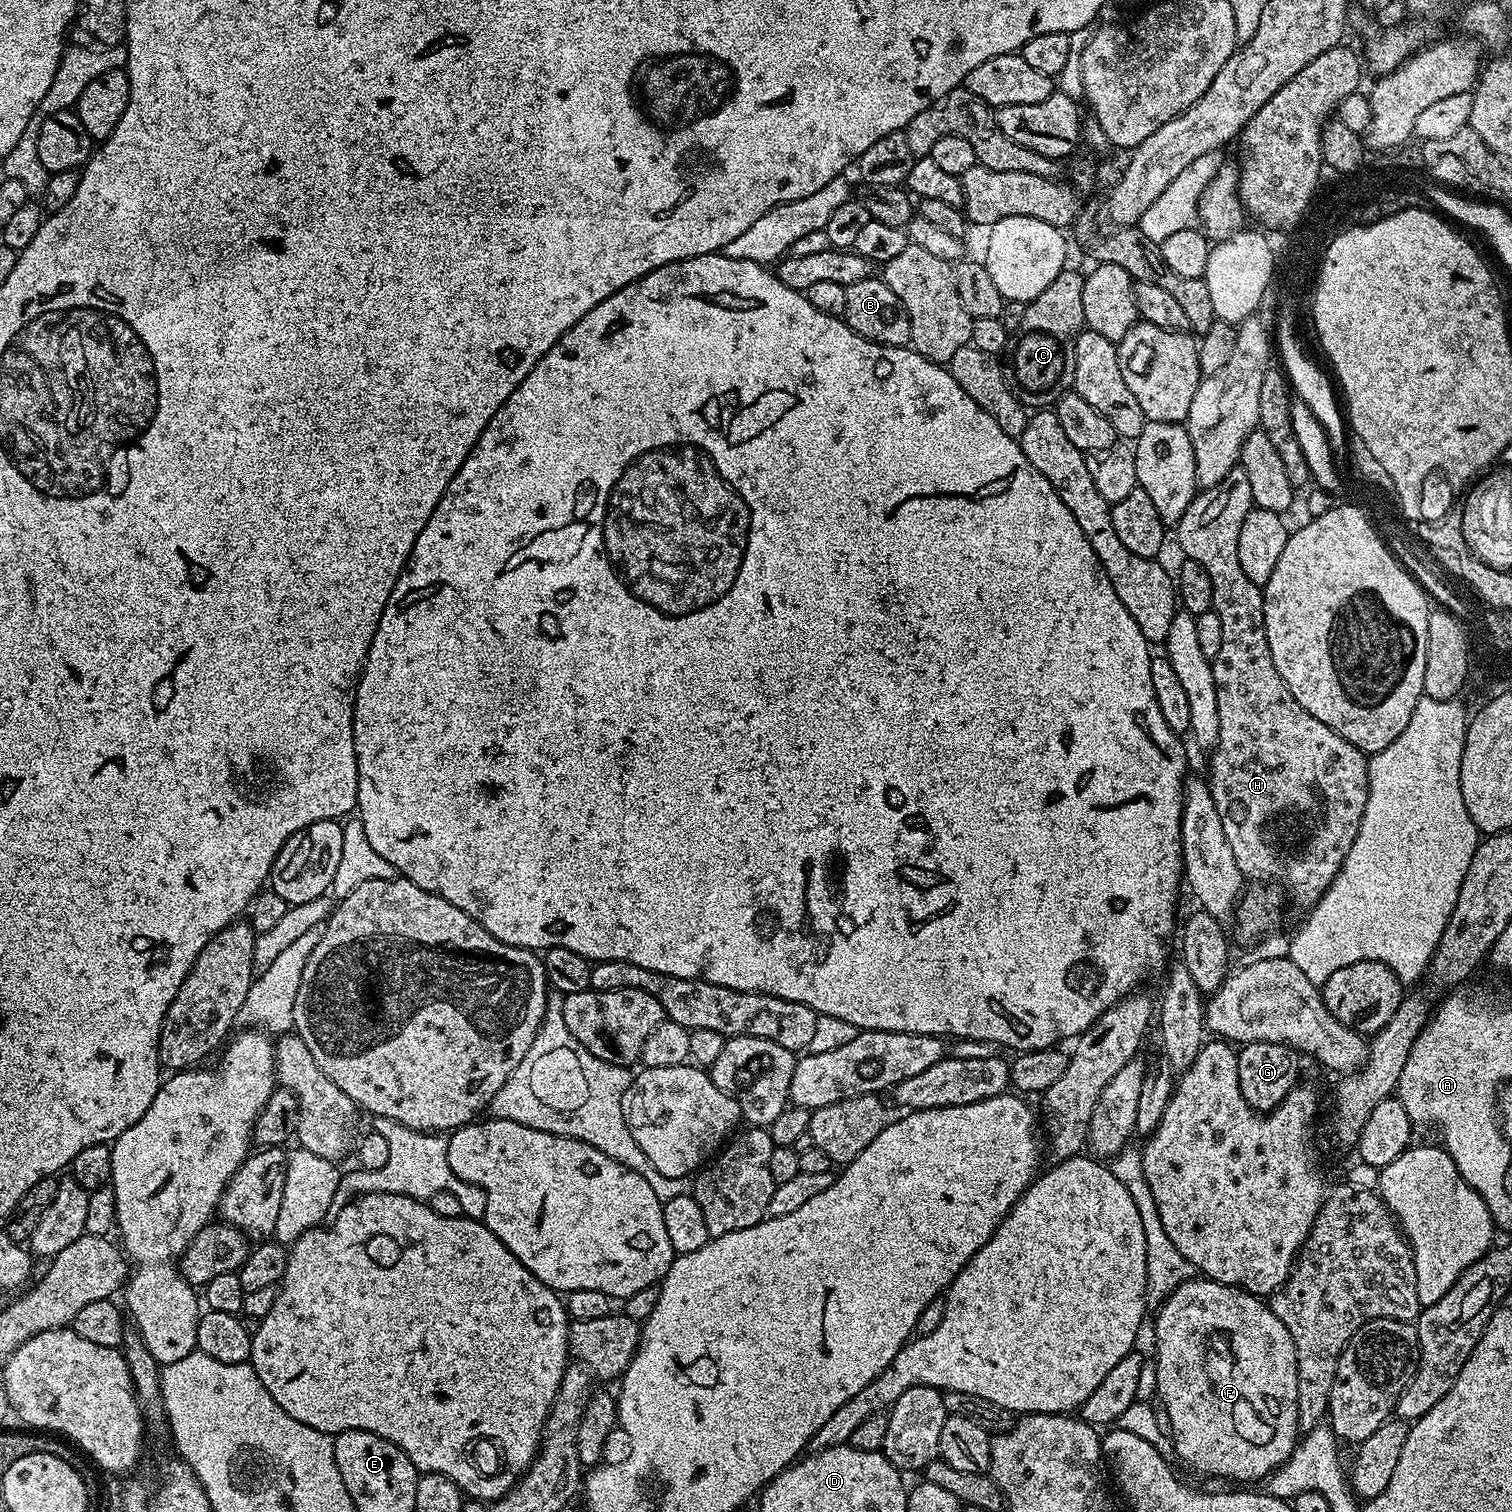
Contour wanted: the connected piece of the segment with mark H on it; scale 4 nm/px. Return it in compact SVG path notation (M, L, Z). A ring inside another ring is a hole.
M1237 466L1212 488L1197 491L1195 498L1186 506L1186 514L1175 524L1176 540L1180 543L1183 555L1189 560L1198 562L1206 574L1210 574L1210 582L1214 586L1212 611L1218 614L1222 622L1222 646L1218 654L1210 661L1214 678L1214 694L1218 702L1218 738L1215 748L1211 749L1212 773L1206 776L1210 786L1210 794L1214 794L1214 806L1218 806L1218 818L1222 818L1222 831L1226 833L1226 842L1230 842L1230 850L1234 853L1234 862L1238 862L1238 870L1245 881L1269 880L1272 884L1281 884L1288 891L1288 896L1303 910L1311 910L1324 896L1324 891L1334 882L1344 864L1346 854L1350 854L1350 846L1354 846L1354 838L1358 838L1358 826L1362 826L1362 814L1366 814L1366 798L1368 797L1368 761L1369 757L1358 746L1346 742L1342 734L1330 730L1326 722L1318 722L1310 710L1306 710L1290 694L1286 682L1278 674L1274 666L1274 658L1270 654L1270 646L1266 642L1264 629L1264 593L1261 585L1250 582L1238 563L1238 533L1242 531L1242 522L1246 522L1246 514L1253 508L1250 482L1246 479L1244 469Z

